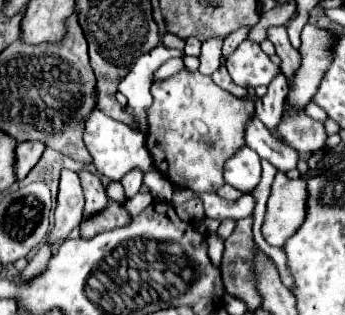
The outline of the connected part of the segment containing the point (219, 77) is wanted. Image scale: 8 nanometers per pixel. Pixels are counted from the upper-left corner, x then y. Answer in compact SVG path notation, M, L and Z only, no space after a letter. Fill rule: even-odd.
M221 65L218 71L215 71L211 78L213 79L214 83L229 91L231 94L235 95L238 98L244 98L247 95L247 89L236 85L232 79L230 78L225 65Z

